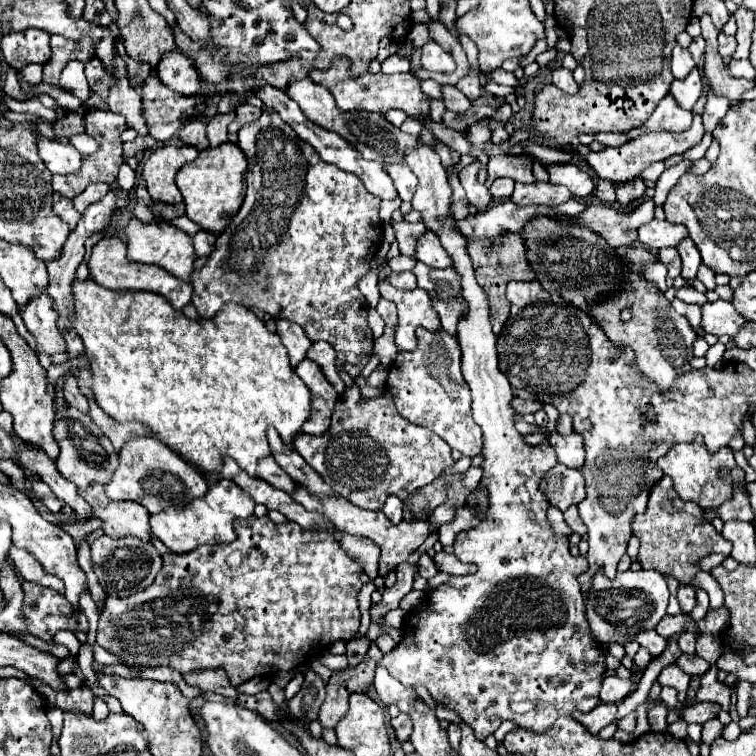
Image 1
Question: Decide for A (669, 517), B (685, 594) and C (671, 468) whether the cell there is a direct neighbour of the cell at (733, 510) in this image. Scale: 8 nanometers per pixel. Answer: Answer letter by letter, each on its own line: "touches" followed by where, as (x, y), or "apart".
A: touches (704, 520)
B: apart
C: touches (724, 502)

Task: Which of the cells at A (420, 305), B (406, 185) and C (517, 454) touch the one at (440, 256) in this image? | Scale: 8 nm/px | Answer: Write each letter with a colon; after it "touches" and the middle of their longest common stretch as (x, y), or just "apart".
A: apart
B: apart
C: touches (442, 245)

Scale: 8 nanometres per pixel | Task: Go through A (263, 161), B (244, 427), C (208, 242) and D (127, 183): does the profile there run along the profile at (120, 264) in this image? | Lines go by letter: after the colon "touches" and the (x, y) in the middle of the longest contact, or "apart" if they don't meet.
A: touches (192, 293)
B: touches (136, 290)
C: apart
D: apart

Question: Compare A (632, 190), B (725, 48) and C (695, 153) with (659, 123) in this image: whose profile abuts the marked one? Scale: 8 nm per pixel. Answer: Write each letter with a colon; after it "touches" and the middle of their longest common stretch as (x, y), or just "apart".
A: apart
B: apart
C: apart

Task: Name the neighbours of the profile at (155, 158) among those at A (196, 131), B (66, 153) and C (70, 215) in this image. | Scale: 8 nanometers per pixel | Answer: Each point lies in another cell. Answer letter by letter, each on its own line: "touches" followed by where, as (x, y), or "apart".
A: touches (187, 145)
B: apart
C: apart

